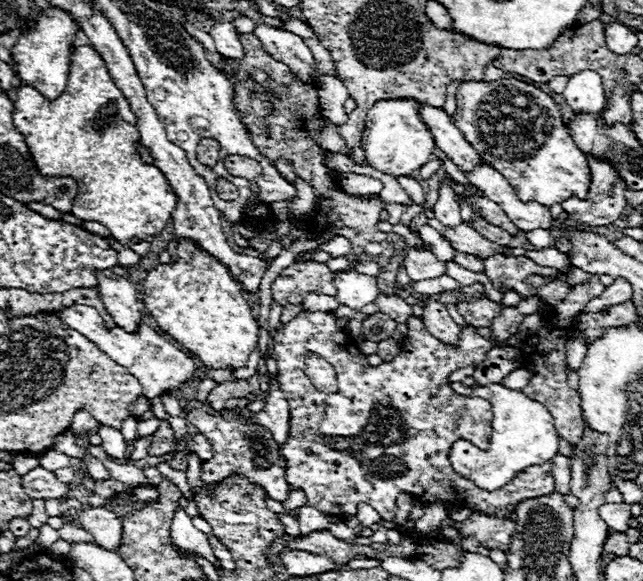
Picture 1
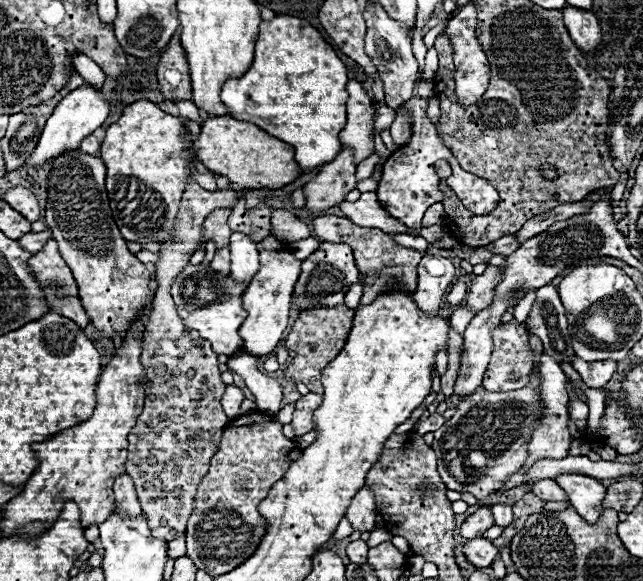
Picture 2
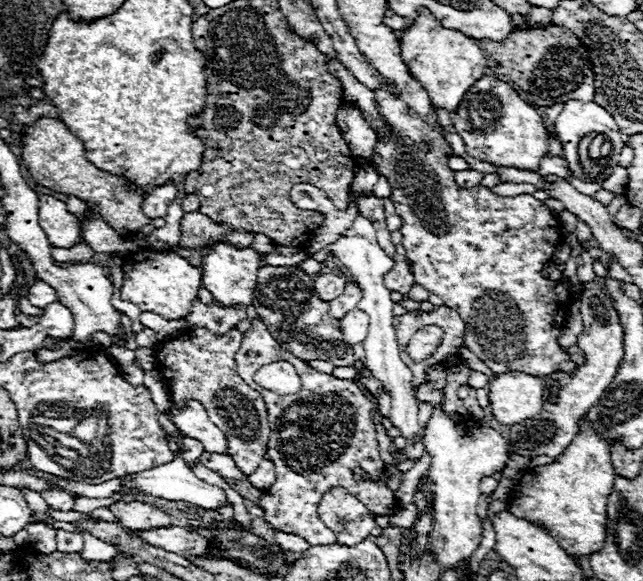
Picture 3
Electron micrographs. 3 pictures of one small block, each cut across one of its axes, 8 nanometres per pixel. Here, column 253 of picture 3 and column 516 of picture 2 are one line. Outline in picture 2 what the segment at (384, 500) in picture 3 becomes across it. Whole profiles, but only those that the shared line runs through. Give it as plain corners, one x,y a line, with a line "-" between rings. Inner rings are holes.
512,320
510,324
500,324
492,332
494,352
484,374
484,388
492,392
508,392
528,384
528,374
532,372
532,350
528,344
528,332
524,324
-
506,372
516,372
518,378
506,378

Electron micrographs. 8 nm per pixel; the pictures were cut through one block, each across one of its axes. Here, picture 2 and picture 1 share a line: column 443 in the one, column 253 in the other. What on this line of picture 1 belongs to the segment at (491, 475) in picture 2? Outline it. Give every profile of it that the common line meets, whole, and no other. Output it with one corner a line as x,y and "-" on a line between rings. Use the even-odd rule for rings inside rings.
190,400
186,402
188,406
184,408
184,414
188,418
190,424
194,424
198,428
200,434
204,434
208,438
208,442
214,446
214,458
202,462
202,480
204,482
216,482
220,478
226,478
234,472
240,472
244,476
248,476
250,480
256,480
256,484
264,486
264,490
268,492
268,496
272,500
284,502
288,500
290,494
290,486
286,482
284,476
284,468
278,466
282,464
280,460
280,446
274,442
272,434
260,426
248,426
236,420
236,408
228,414
218,414
216,410
210,408
208,402
196,402

